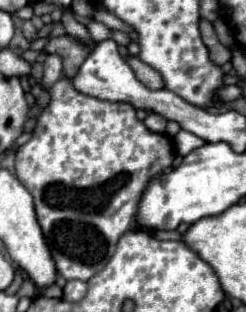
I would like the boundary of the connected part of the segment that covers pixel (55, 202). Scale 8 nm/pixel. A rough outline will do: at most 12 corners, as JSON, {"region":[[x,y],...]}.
{"region":[[68,78],[16,176],[56,270],[88,282],[174,140]]}

